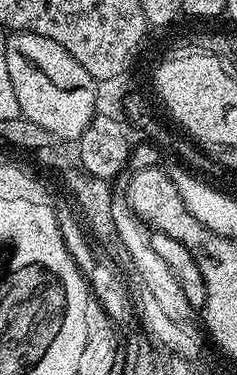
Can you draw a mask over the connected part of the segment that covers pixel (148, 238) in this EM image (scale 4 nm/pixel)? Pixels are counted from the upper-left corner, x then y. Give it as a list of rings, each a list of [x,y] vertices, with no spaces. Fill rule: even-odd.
[[[129,167],[118,171],[118,175],[112,178],[110,182],[112,189],[120,189],[120,197],[112,197],[110,210],[112,229],[116,232],[116,237],[120,240],[125,251],[128,252],[128,257],[132,260],[137,275],[141,277],[142,285],[151,288],[152,292],[159,298],[163,309],[167,310],[167,313],[171,314],[172,318],[179,318],[179,321],[197,320],[197,310],[192,310],[192,301],[188,298],[187,291],[180,286],[175,271],[168,266],[167,259],[152,246],[153,230],[149,229],[144,220],[134,211],[134,207],[130,207],[128,192],[130,191],[130,179],[134,179],[135,174],[136,170]],[[117,177],[124,177],[124,185],[120,185],[120,180]]]

